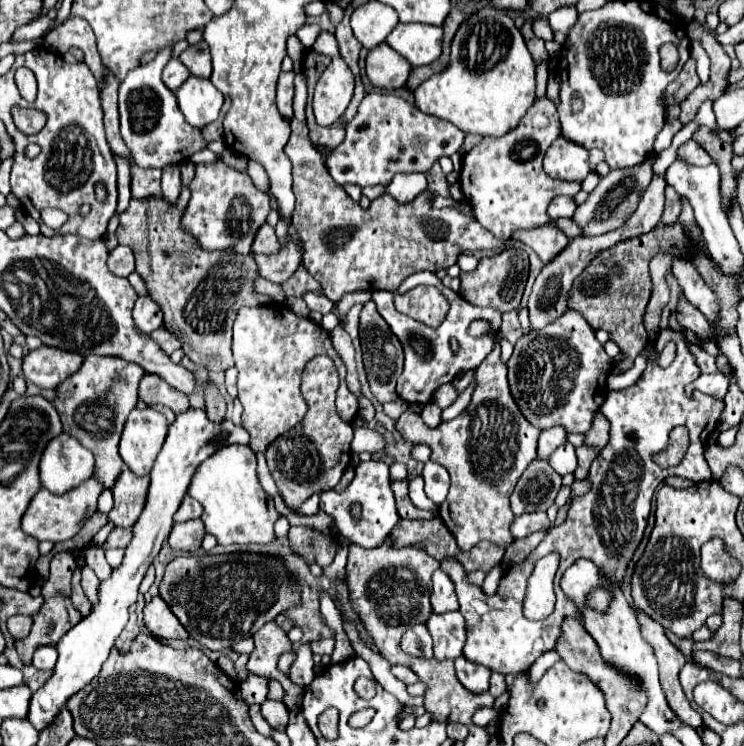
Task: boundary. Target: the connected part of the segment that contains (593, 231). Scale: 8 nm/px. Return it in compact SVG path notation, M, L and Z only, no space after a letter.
M649 156L641 166L633 166L627 170L611 170L601 178L597 188L589 194L589 198L577 208L573 214L573 222L581 228L581 236L601 236L605 232L617 230L627 222L627 218L635 212L643 192L651 182L651 164L655 156Z

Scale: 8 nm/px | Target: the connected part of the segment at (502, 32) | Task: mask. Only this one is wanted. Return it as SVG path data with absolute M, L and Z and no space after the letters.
M481 8L459 26L449 66L421 82L413 94L435 94L427 96L425 114L449 120L463 132L501 136L513 130L535 102L535 62L515 20L503 10Z

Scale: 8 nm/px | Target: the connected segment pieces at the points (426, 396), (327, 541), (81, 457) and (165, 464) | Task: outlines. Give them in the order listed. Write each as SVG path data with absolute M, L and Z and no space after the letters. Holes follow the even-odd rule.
M417 272L411 274L401 286L399 286L399 294L405 294L407 290L411 290L417 284L429 284L439 288L445 298L449 298L449 311L445 316L445 322L441 322L441 326L437 326L437 330L433 330L431 326L425 326L405 314L399 314L393 306L393 294L385 292L385 290L377 290L373 292L373 302L377 304L379 314L383 316L383 320L389 324L391 332L399 338L399 342L403 344L403 352L405 352L405 370L399 376L397 382L397 394L409 402L409 404L427 404L431 400L431 394L441 386L451 382L455 376L459 376L461 372L469 370L469 368L477 368L481 364L481 360L491 352L493 348L493 340L491 342L481 342L479 338L471 338L467 334L467 328L471 324L471 320L475 318L489 318L491 320L491 328L493 332L499 330L501 324L501 312L495 308L481 308L481 306L473 306L469 304L465 298L461 298L461 294L449 290L443 286L443 282L433 274L433 272ZM451 338L455 338L459 342L459 352L453 352L451 348Z
M293 526L289 530L289 540L291 540L291 548L297 554L301 554L307 560L307 564L317 562L321 568L329 566L337 552L337 540L333 536L325 536L311 528Z
M65 432L49 442L39 464L43 488L57 495L69 492L71 488L85 482L93 470L95 460L91 450L81 446Z
M189 408L181 414L177 414L175 422L169 424L167 442L163 444L163 448L155 460L155 466L151 470L151 486L149 486L149 494L147 494L147 504L145 504L143 514L139 516L139 520L133 526L133 540L125 548L123 564L117 570L113 570L111 578L101 582L99 602L89 612L89 616L85 616L77 626L73 626L59 640L59 644L57 644L59 658L57 658L55 670L53 670L53 676L31 698L27 720L37 730L47 728L53 722L53 718L61 712L61 708L67 704L67 700L73 694L77 694L79 690L83 690L99 674L103 662L109 656L109 650L113 648L117 636L121 634L121 630L125 628L125 624L129 620L127 608L133 602L137 602L137 594L139 594L137 590L147 572L147 566L153 562L153 558L161 550L163 540L171 532L173 514L177 512L183 496L187 494L187 486L189 486L189 480L191 480L195 468L205 458L213 456L221 446L247 444L247 442L249 442L249 434L245 430L241 430L239 426L235 426L229 420L221 422L221 424L209 422L203 408Z

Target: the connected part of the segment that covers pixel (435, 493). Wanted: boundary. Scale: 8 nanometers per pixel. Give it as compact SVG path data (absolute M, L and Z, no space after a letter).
M427 462L423 468L423 480L425 480L425 494L439 506L445 502L449 492L449 472L435 462Z

